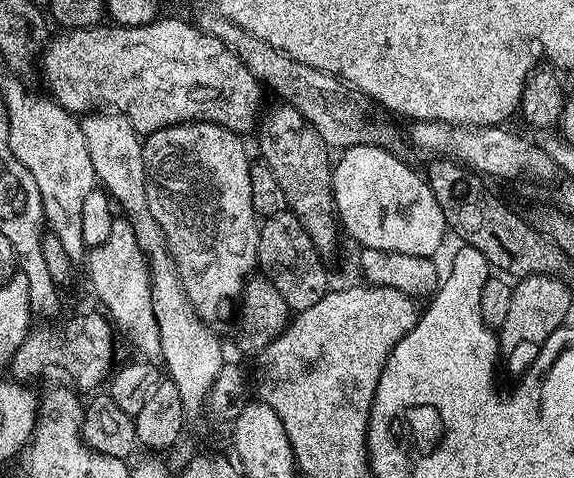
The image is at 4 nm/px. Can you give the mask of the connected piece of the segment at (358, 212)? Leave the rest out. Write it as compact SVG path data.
M360 143L337 156L332 167L337 218L359 248L437 256L442 238L448 235L444 213L425 178L397 159L392 151L385 146Z

